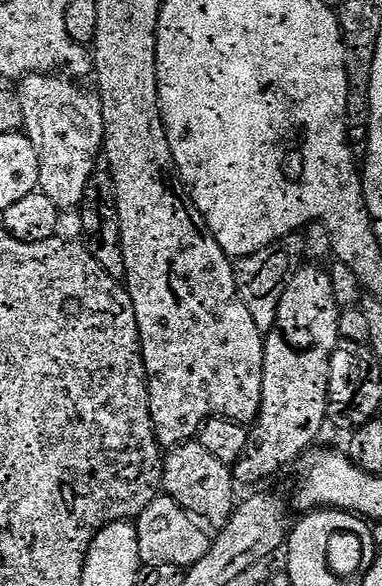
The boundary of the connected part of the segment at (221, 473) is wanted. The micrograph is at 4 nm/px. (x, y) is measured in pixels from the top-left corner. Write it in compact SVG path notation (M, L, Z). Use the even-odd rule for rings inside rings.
M197 442L179 444L165 453L162 461L162 488L165 495L172 497L184 511L207 525L221 526L228 523L236 507L233 471L227 464L220 462L220 458L212 458L212 454L208 454L208 450L204 450L204 446Z

